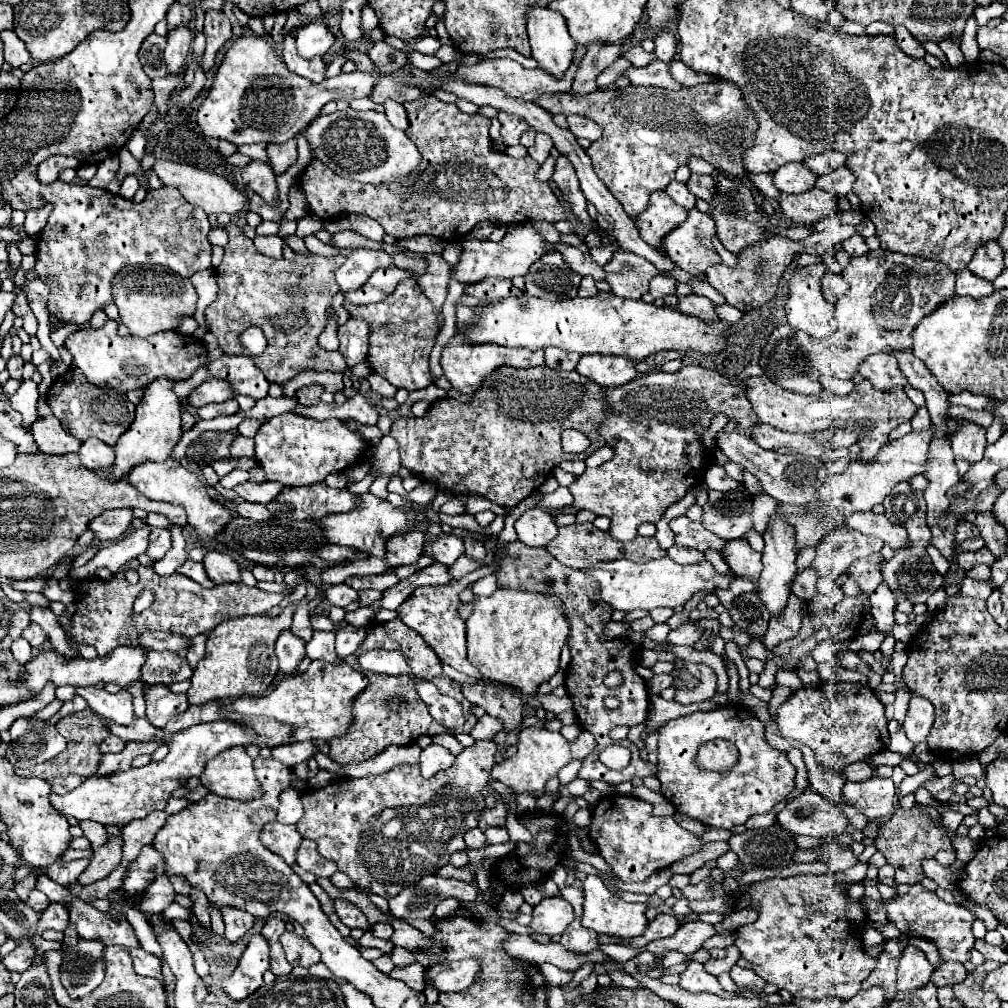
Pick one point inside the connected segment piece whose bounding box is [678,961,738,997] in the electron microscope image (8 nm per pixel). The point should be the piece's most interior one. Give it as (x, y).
(694, 978)

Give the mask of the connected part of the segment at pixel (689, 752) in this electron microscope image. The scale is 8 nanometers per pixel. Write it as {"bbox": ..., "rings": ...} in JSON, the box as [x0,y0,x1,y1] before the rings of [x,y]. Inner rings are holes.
{"bbox":[658,705,794,829],"rings":[[[734,705],[734,707],[720,707],[714,711],[698,711],[686,717],[678,717],[670,723],[666,723],[658,731],[658,781],[660,781],[660,793],[674,805],[674,809],[682,815],[688,815],[690,819],[696,819],[708,827],[718,827],[718,829],[732,829],[736,825],[744,825],[748,817],[756,813],[766,813],[770,811],[780,799],[790,795],[794,791],[794,765],[786,759],[786,753],[770,747],[764,741],[764,725],[744,707],[744,705]],[[714,739],[728,739],[736,745],[740,757],[736,765],[728,771],[714,773],[706,771],[696,763],[696,755],[700,745],[706,741]]]}

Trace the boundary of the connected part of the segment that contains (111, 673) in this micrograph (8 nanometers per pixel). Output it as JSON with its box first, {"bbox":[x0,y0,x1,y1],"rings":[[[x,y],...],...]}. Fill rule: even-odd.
{"bbox":[20,647,146,695],"rings":[[[116,647],[110,655],[106,657],[96,657],[96,659],[64,659],[62,655],[56,655],[56,651],[40,651],[32,661],[24,665],[24,671],[20,675],[20,681],[26,685],[26,689],[32,695],[38,695],[46,683],[54,683],[56,687],[62,685],[74,685],[74,687],[90,687],[98,683],[120,683],[122,687],[128,687],[130,683],[142,681],[140,667],[146,659],[146,651],[142,647]]]}

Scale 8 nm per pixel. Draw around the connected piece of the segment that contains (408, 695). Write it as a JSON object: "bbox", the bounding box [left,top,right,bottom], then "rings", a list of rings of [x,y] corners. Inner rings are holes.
{"bbox":[328,671,446,765],"rings":[[[364,671],[368,677],[368,687],[354,699],[354,709],[352,709],[352,719],[354,723],[348,727],[348,731],[340,737],[334,737],[328,741],[330,745],[330,759],[348,765],[348,763],[362,763],[368,759],[374,759],[378,753],[382,753],[390,745],[410,745],[416,741],[420,735],[438,735],[446,733],[446,729],[434,729],[434,719],[428,713],[428,707],[424,705],[422,699],[412,699],[412,693],[416,691],[410,687],[410,679],[406,675],[384,675],[384,673],[372,673]],[[388,695],[400,695],[406,699],[406,709],[394,713],[388,711],[384,701]]]}

